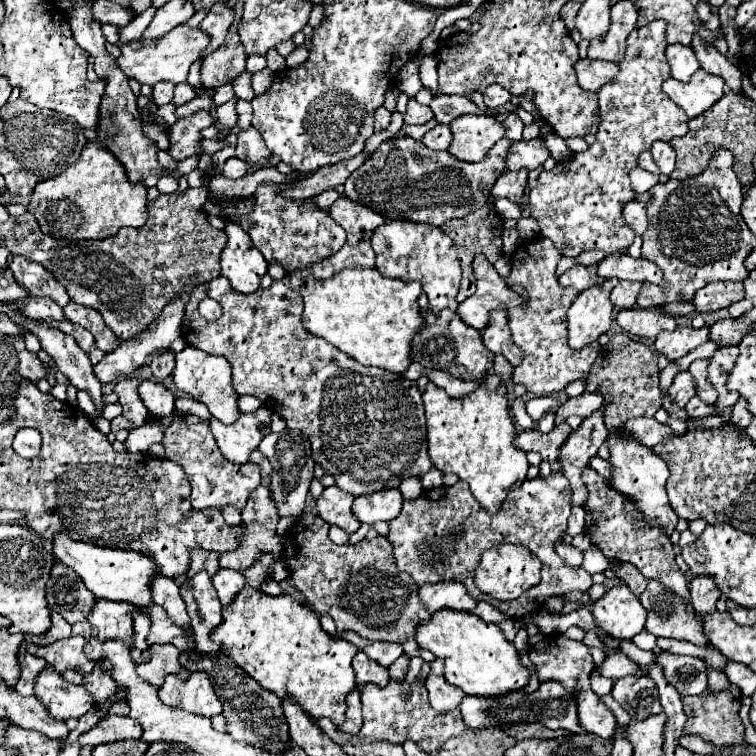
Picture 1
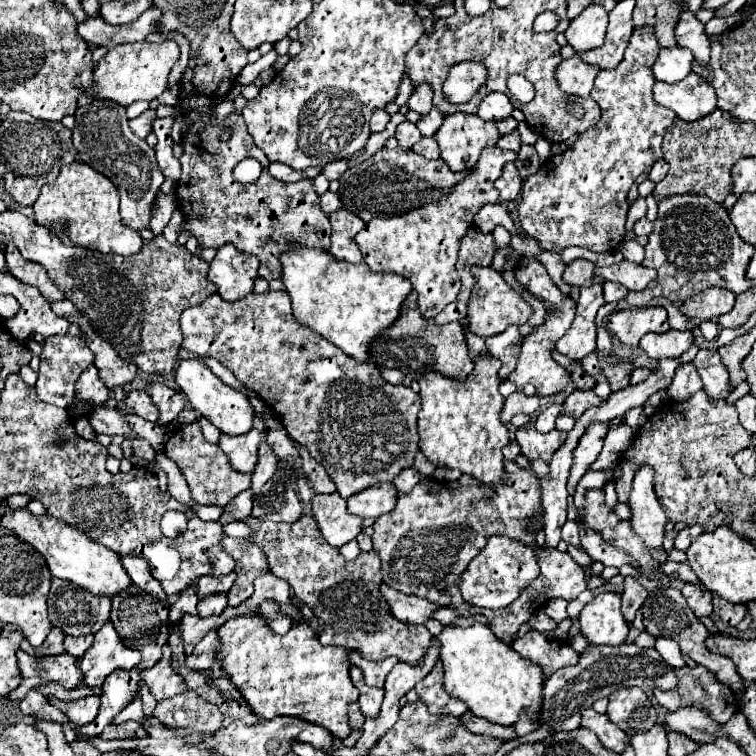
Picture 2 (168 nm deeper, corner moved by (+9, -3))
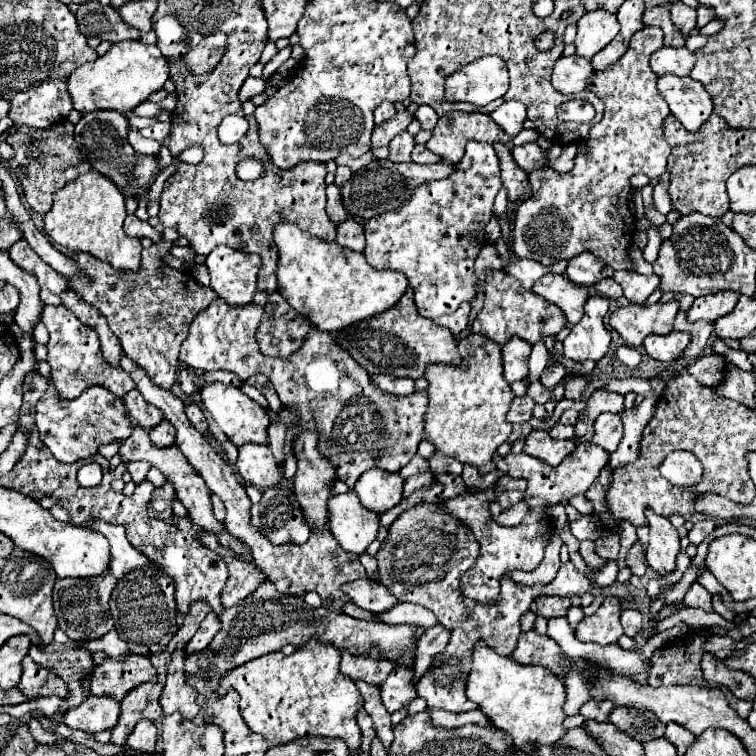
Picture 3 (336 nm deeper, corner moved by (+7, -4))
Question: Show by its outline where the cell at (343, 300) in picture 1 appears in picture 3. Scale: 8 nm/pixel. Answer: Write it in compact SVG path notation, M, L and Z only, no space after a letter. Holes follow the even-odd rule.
M278 223L274 227L274 241L278 245L278 291L292 309L308 317L320 331L336 333L346 325L384 313L408 287L402 273L378 271L368 265L362 253L340 247L336 241L324 241L310 235L296 223Z

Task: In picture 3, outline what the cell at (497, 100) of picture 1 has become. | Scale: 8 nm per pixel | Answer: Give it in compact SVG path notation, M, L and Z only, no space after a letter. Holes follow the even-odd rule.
M506 101L490 113L490 117L502 127L508 137L516 137L526 121L526 105L520 101Z

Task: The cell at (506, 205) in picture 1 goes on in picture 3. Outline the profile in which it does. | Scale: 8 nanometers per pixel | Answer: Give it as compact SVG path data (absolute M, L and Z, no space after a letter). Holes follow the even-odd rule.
M470 141L450 177L424 183L398 209L384 211L364 225L366 261L376 269L404 273L414 289L414 303L422 317L436 319L456 311L478 293L474 261L482 245L486 245L484 227L492 217L494 197L500 187L500 163L494 147Z

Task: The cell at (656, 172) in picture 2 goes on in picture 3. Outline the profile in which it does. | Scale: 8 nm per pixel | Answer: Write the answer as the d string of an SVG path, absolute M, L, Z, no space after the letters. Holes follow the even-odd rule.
M668 171L660 177L660 183L654 187L654 205L660 213L670 213L672 211L672 203L670 203L670 195L668 195L668 185L670 185L670 175Z

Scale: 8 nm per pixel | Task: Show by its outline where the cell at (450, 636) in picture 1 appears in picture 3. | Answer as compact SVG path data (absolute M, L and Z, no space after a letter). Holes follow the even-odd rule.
M484 641L474 647L474 669L468 677L466 695L478 703L480 711L486 713L490 723L514 737L516 749L530 753L538 745L552 745L564 733L564 681L550 669L540 665L522 665L512 657L500 657Z

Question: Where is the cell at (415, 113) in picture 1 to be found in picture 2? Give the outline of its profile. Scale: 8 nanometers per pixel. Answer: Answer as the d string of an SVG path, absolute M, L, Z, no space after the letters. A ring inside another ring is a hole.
M404 120L398 128L396 128L396 138L398 138L398 146L404 146L404 148L412 148L420 138L420 130L416 124Z

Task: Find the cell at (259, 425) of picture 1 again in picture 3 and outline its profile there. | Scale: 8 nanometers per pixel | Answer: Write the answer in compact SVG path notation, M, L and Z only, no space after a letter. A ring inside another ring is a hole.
M242 445L236 469L248 485L258 487L260 491L280 487L284 481L282 467L274 459L270 447L266 449L266 445Z

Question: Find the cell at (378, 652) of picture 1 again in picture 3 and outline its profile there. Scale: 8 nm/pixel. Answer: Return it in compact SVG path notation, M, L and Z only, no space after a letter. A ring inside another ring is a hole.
M394 669L386 679L386 685L380 687L384 707L394 713L402 707L408 707L418 695L414 689L414 673L406 669Z

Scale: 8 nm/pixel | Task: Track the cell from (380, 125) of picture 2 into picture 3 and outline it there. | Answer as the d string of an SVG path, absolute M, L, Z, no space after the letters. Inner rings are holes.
M384 101L380 107L376 107L376 111L374 111L374 119L376 119L376 123L386 123L388 119L394 117L394 113L396 113L394 103Z

